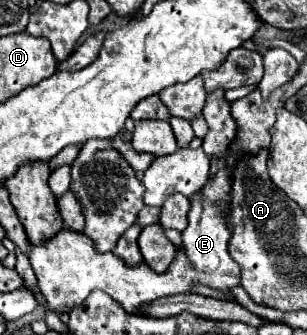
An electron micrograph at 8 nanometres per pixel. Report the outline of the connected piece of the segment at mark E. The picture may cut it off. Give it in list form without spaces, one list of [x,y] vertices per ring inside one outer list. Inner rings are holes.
[[[224,169],[224,173],[218,173],[212,181],[208,181],[204,185],[204,191],[200,191],[194,199],[192,199],[192,209],[188,213],[188,229],[182,233],[182,249],[178,249],[176,259],[172,261],[172,265],[168,267],[168,271],[164,273],[156,273],[152,271],[146,263],[128,267],[118,255],[114,253],[100,253],[96,249],[96,245],[92,245],[92,239],[86,237],[84,233],[76,233],[70,229],[62,229],[60,235],[52,237],[52,241],[48,241],[48,245],[32,245],[30,251],[30,265],[38,277],[38,287],[44,293],[48,305],[58,311],[58,313],[68,313],[70,309],[74,309],[76,305],[84,303],[84,299],[94,291],[100,289],[104,293],[108,293],[114,301],[118,301],[128,313],[138,313],[138,309],[142,305],[150,305],[152,301],[160,299],[160,297],[168,297],[168,295],[178,295],[178,293],[194,293],[196,285],[204,285],[222,293],[230,293],[234,287],[240,285],[240,269],[236,265],[236,261],[232,261],[230,253],[228,253],[228,225],[224,225],[224,205],[228,205],[228,169]]]

